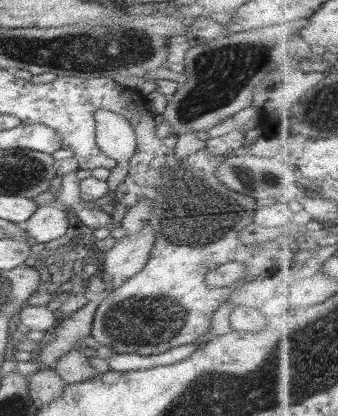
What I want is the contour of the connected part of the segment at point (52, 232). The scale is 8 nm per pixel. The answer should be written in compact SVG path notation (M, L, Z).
M53 203L43 204L24 222L25 229L37 243L47 243L67 234L68 216L66 208L56 208Z

